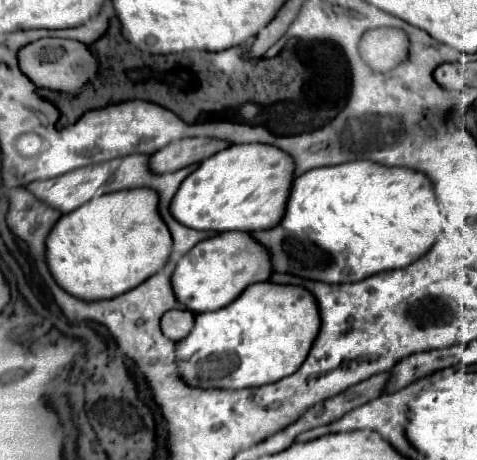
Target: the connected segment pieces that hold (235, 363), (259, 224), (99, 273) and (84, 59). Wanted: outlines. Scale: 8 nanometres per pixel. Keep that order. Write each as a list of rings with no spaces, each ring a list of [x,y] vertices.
[[[257,282],[215,312],[195,316],[193,330],[175,344],[173,364],[179,378],[193,388],[255,388],[293,374],[309,354],[319,332],[315,298],[299,286]]]
[[[233,144],[209,156],[177,188],[171,214],[193,230],[267,230],[279,224],[285,212],[293,180],[293,160],[279,148],[267,144]]]
[[[149,188],[119,190],[63,214],[47,236],[45,250],[55,282],[79,300],[109,300],[159,272],[171,256],[171,234],[157,212],[157,202],[157,194]]]
[[[41,38],[23,46],[17,52],[21,72],[37,86],[55,92],[77,92],[87,80],[97,74],[97,58],[87,50],[85,44],[77,40],[61,40],[61,38]]]

